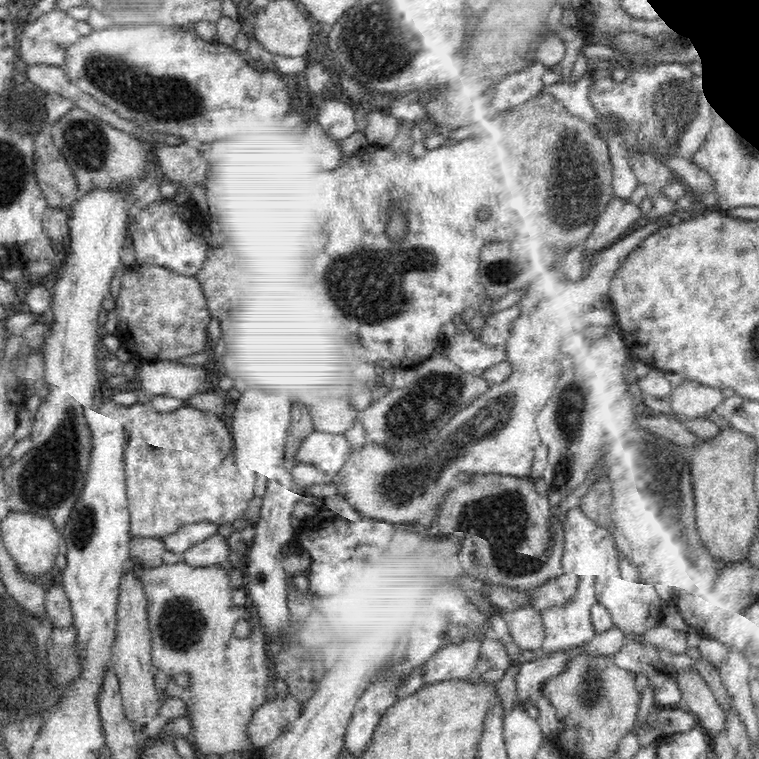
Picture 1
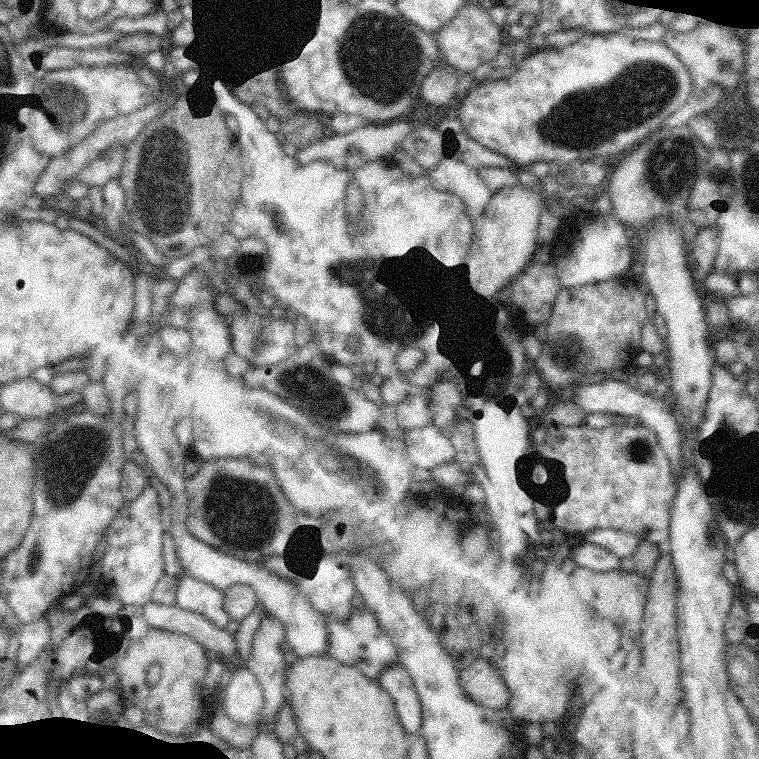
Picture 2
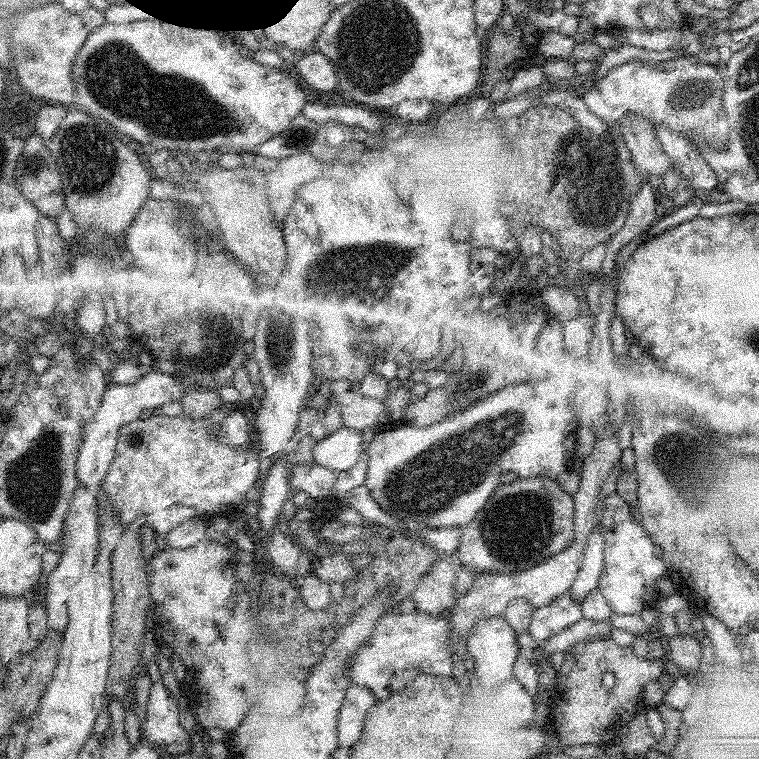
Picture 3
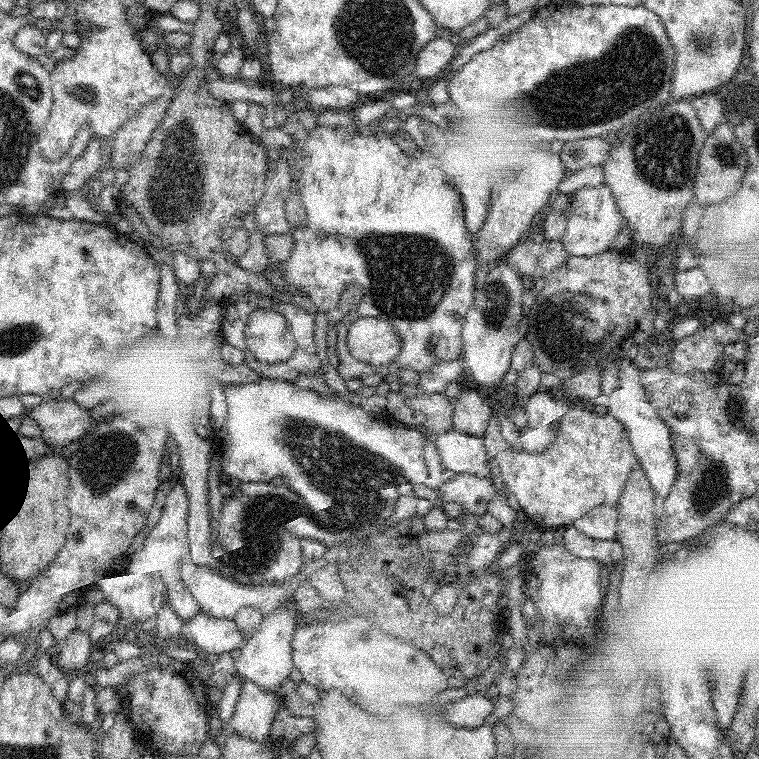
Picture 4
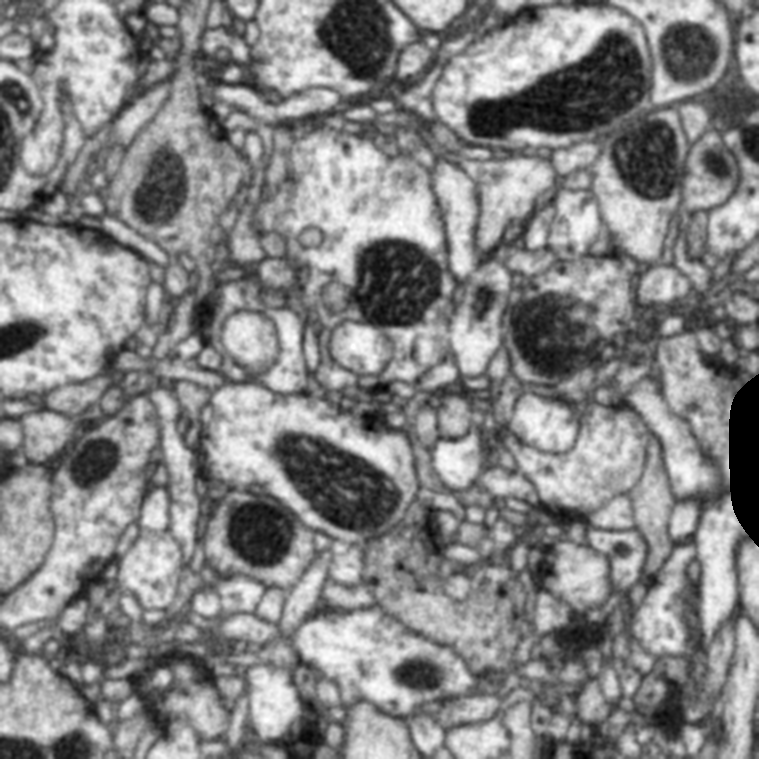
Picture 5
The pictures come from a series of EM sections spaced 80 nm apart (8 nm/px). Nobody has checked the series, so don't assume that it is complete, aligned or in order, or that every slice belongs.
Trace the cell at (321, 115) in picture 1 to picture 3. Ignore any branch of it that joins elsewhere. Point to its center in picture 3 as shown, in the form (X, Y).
(331, 136)

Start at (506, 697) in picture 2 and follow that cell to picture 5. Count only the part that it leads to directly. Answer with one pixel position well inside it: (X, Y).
(465, 710)

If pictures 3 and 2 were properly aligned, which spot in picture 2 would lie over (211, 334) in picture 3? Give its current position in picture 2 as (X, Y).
(565, 344)

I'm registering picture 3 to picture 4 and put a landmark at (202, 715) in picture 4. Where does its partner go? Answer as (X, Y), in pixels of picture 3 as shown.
(559, 704)

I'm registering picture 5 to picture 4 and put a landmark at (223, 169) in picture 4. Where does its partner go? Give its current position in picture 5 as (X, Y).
(207, 175)

